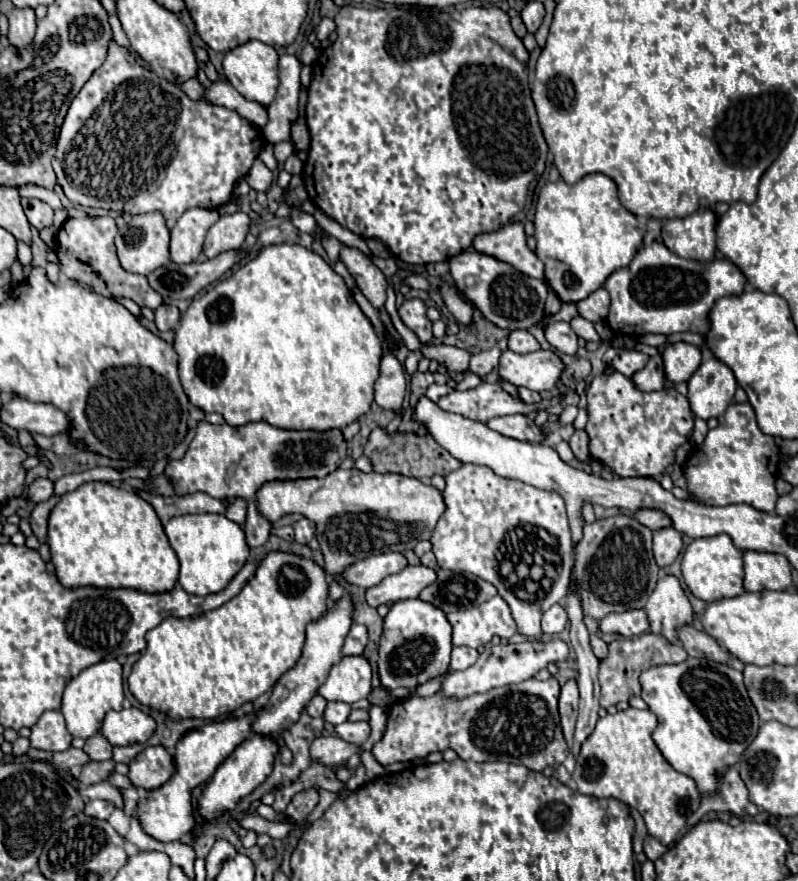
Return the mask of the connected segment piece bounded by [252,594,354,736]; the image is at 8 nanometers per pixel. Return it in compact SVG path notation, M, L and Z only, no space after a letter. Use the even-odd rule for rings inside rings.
M344 594L340 600L336 600L320 620L314 620L306 628L306 644L302 648L302 656L296 662L294 668L290 668L274 686L270 700L266 702L264 708L260 708L252 728L256 734L264 736L278 736L282 730L292 726L298 718L302 708L310 702L310 698L316 694L320 684L328 678L328 672L336 660L342 658L342 644L344 638L352 626L352 598L350 594Z

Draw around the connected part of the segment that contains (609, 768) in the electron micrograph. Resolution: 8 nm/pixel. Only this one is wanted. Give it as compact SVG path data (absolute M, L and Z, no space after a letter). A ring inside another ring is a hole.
M628 708L606 714L596 722L594 732L582 744L580 754L576 756L572 780L580 794L590 794L596 798L612 796L630 808L636 808L646 822L648 834L670 846L678 838L682 826L686 826L686 818L698 810L700 792L690 776L676 772L664 760L652 740L656 724L656 716L650 710Z

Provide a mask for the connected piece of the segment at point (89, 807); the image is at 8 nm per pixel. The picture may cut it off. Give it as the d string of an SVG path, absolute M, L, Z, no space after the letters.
M88 800L84 812L92 818L100 818L100 820L108 820L108 816L116 810L116 806L112 802L104 802L104 800Z

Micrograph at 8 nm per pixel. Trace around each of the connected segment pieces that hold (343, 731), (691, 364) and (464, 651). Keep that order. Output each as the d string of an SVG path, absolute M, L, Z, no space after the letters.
M348 720L344 724L338 724L334 728L334 732L336 732L336 736L342 736L342 740L360 746L366 742L366 738L370 734L370 726L368 726L368 722L350 722Z
M674 342L674 344L666 346L662 358L664 358L666 378L670 382L686 382L700 366L702 352L700 352L700 348L696 348L692 344Z
M454 646L450 668L452 668L452 670L466 670L466 668L470 668L476 660L478 660L478 652L476 652L474 648Z

